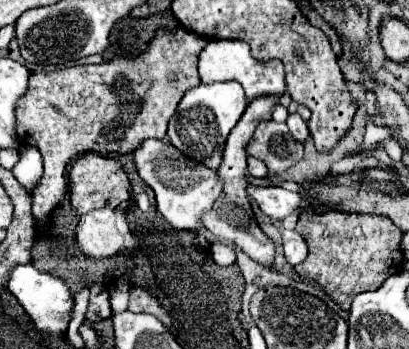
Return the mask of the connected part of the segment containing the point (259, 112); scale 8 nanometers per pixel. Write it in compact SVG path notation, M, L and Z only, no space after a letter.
M256 98L256 102L250 102L244 116L240 118L240 122L234 126L234 130L230 132L228 136L228 142L226 142L226 148L224 148L224 158L222 158L222 164L218 168L220 176L224 178L224 188L222 188L222 212L218 208L218 204L204 212L204 218L202 218L202 224L208 232L212 232L216 238L220 238L222 242L228 242L228 244L234 244L244 252L248 254L252 260L264 264L264 266L272 266L272 260L274 260L274 242L266 238L266 234L258 228L256 224L256 218L254 218L254 212L250 208L250 200L248 200L248 194L246 194L246 186L248 186L248 178L246 178L246 144L248 140L252 138L252 132L256 128L256 122L262 122L262 120L270 120L272 118L272 112L274 108L278 106L278 100L280 98Z

